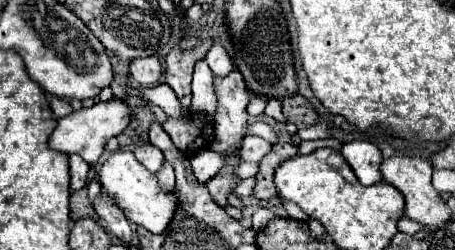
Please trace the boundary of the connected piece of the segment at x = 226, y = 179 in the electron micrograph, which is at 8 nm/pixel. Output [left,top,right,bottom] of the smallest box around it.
[205,152,239,208]

